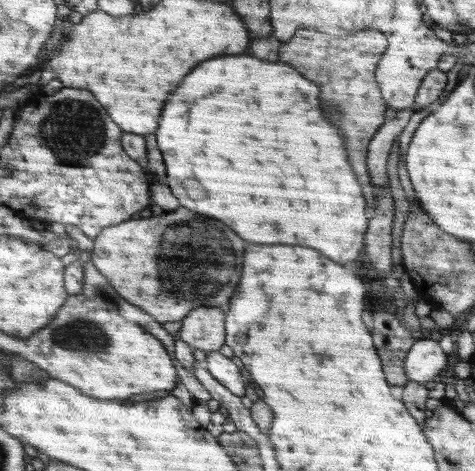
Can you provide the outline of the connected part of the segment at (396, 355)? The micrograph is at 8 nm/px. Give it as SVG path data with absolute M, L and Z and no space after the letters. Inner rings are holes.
M372 310L373 333L375 333L375 347L379 349L379 357L383 357L383 369L387 369L387 381L391 385L405 386L407 379L404 365L407 352L413 347L411 333L401 325L401 319L383 311Z

